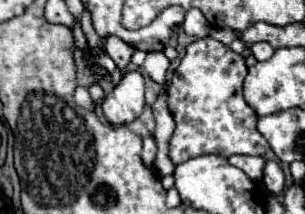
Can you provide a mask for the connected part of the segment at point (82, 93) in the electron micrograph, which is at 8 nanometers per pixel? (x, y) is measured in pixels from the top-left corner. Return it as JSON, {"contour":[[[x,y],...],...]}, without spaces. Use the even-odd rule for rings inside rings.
{"contour":[[[76,86],[74,88],[74,102],[78,106],[86,108],[86,110],[92,110],[94,108],[94,102],[92,102],[92,98],[90,98],[90,94],[88,94],[88,90],[84,86]]]}

